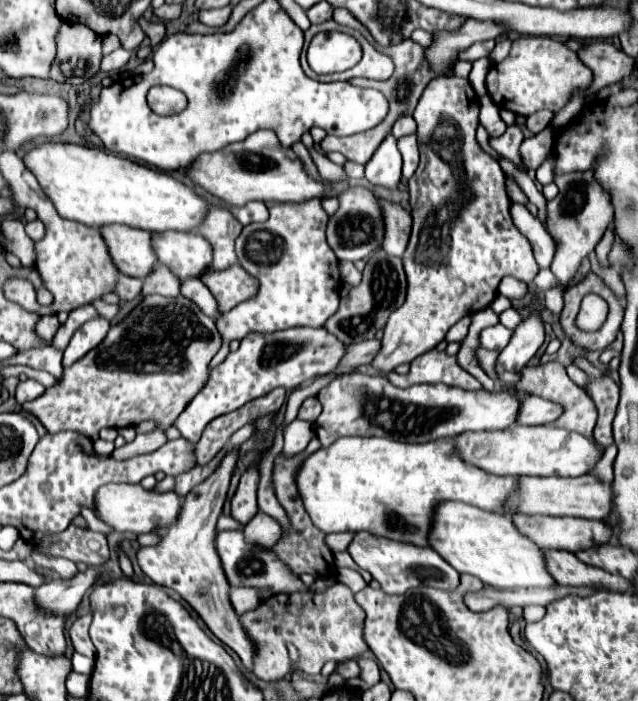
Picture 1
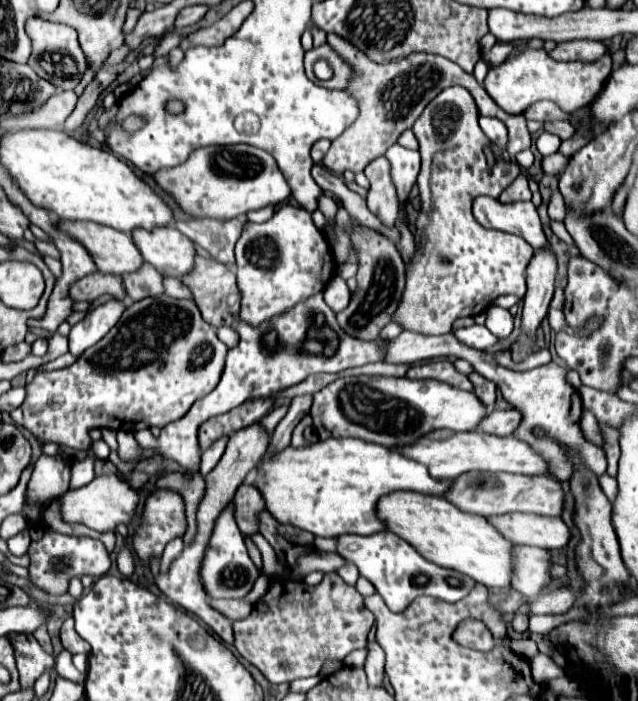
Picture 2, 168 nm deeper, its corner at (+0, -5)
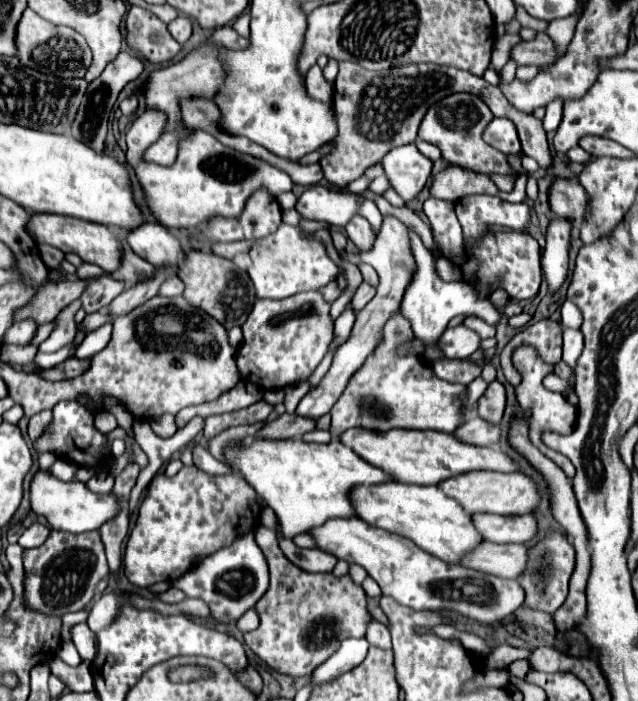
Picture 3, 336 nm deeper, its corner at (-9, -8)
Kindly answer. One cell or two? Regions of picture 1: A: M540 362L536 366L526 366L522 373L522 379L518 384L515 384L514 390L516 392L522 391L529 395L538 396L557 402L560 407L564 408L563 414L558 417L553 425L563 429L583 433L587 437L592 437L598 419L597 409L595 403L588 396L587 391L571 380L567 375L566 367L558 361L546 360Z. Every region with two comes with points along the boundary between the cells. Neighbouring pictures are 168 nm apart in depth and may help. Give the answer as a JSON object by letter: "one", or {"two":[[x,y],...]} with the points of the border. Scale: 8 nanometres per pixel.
{"A":"one"}

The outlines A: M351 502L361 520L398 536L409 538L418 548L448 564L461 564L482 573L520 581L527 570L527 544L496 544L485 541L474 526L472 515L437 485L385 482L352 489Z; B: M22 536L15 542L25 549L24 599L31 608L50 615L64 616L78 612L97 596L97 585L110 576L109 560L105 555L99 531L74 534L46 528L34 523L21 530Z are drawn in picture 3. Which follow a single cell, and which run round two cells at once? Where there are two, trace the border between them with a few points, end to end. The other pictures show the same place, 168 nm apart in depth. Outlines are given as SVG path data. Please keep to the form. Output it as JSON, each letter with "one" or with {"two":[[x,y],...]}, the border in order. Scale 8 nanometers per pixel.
{"A":{"two":[[485,541],[467,555],[461,563]]},"B":{"two":[[51,530],[41,544],[25,550]]}}

